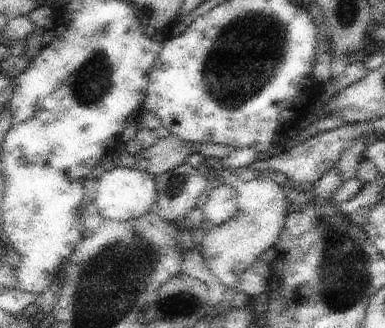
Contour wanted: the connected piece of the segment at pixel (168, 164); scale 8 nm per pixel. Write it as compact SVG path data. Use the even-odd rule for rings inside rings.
M163 133L159 141L135 156L135 167L152 173L155 177L174 170L194 154L191 143L174 133Z

